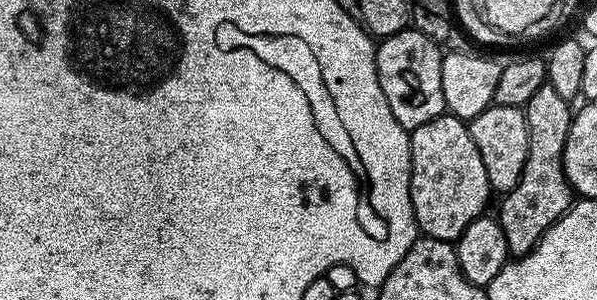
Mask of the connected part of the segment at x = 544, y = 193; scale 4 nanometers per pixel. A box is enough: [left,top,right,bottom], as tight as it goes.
[498,84,574,255]

